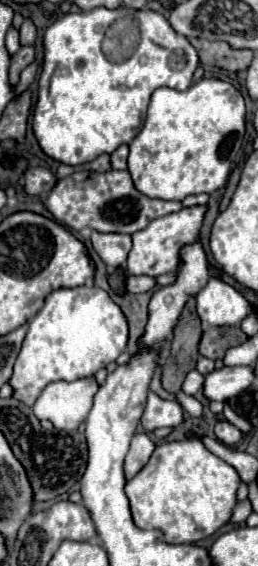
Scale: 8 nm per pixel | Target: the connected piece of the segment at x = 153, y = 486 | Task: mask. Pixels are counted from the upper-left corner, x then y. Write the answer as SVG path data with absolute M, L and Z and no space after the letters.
M200 439L160 443L138 475L126 481L136 527L160 531L162 541L196 543L216 533L232 515L240 477L232 465L210 453Z

